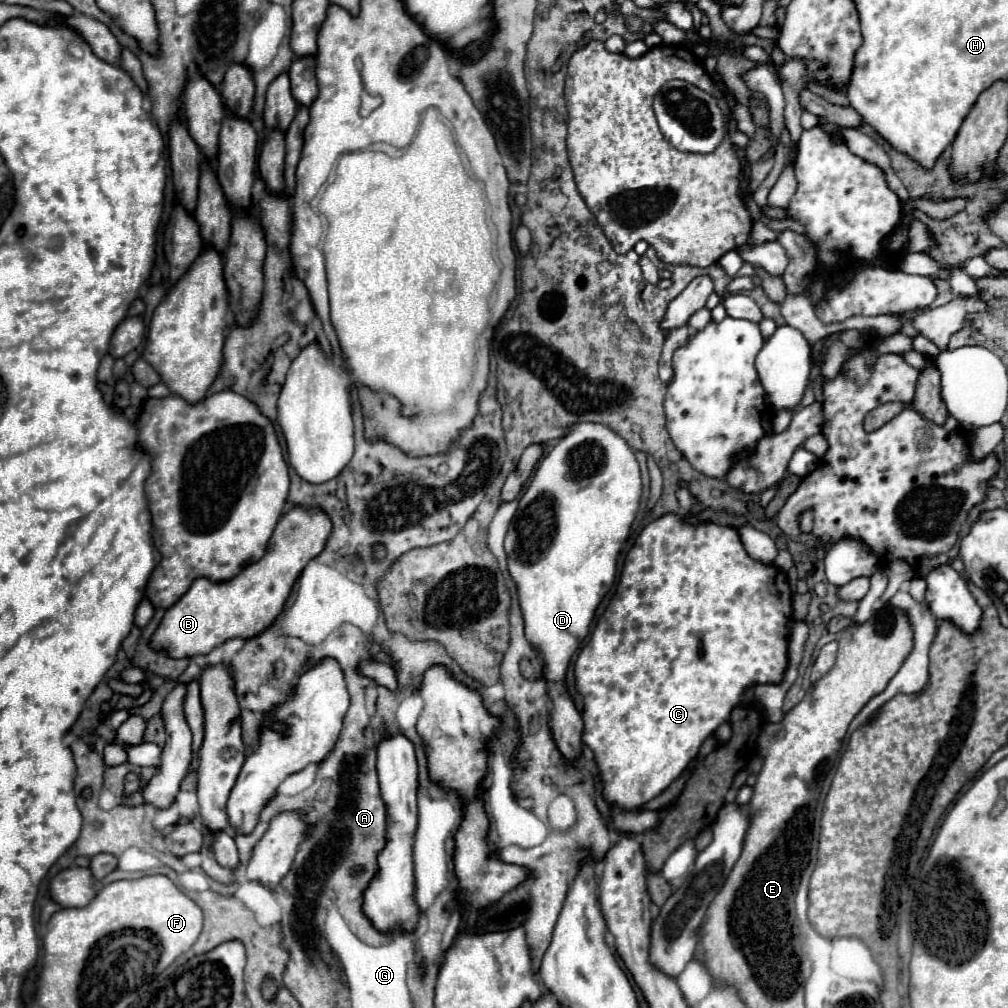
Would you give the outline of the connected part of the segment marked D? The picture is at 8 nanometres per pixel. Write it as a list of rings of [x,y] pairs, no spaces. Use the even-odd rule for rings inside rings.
[[[583,422],[575,424],[567,436],[539,462],[537,472],[519,500],[517,514],[505,538],[509,574],[519,590],[519,604],[525,618],[525,634],[545,660],[545,678],[549,684],[553,740],[569,764],[575,764],[583,748],[583,720],[577,712],[567,686],[565,670],[573,652],[587,638],[597,606],[611,590],[617,572],[621,544],[629,536],[643,494],[639,462],[629,444],[611,428]]]

